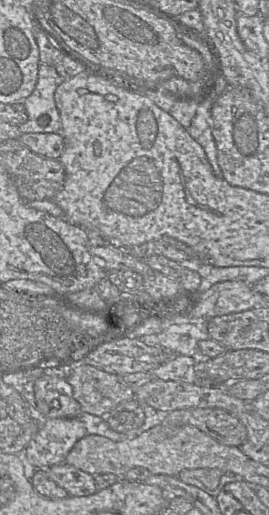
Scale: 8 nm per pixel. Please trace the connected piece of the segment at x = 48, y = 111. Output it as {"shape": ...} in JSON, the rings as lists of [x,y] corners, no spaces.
{"shape":[[[40,64],[35,89],[24,100],[28,120],[18,126],[21,134],[61,132],[62,124],[55,103],[55,91],[62,81],[54,66]]]}

